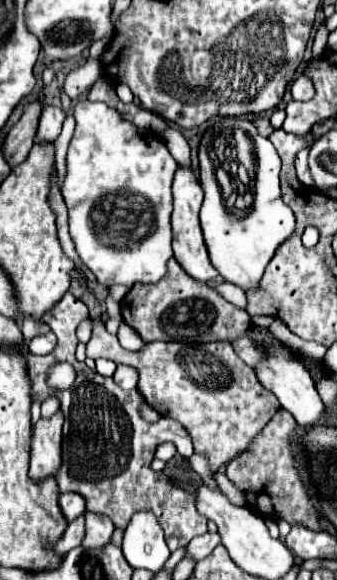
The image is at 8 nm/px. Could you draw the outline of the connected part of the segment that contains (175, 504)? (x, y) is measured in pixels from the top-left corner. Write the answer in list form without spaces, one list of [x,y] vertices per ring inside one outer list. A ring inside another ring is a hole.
[[[67,292],[55,310],[45,316],[45,322],[57,336],[57,348],[49,354],[49,358],[34,354],[27,356],[32,402],[55,394],[61,400],[61,410],[65,414],[63,462],[55,474],[59,492],[81,494],[87,502],[89,512],[109,516],[119,528],[125,528],[137,510],[155,512],[165,530],[167,546],[171,552],[175,552],[177,548],[183,548],[191,538],[207,532],[207,518],[195,510],[195,496],[191,490],[175,488],[165,474],[153,472],[149,464],[153,460],[155,448],[161,442],[173,442],[179,448],[181,456],[191,456],[191,436],[173,418],[161,416],[157,422],[147,422],[139,412],[145,404],[141,392],[121,390],[113,378],[97,374],[85,362],[79,362],[75,358],[75,348],[79,342],[75,330],[85,318],[89,318],[87,306]],[[61,362],[69,362],[77,372],[75,384],[69,390],[53,390],[47,384],[49,368]]]

